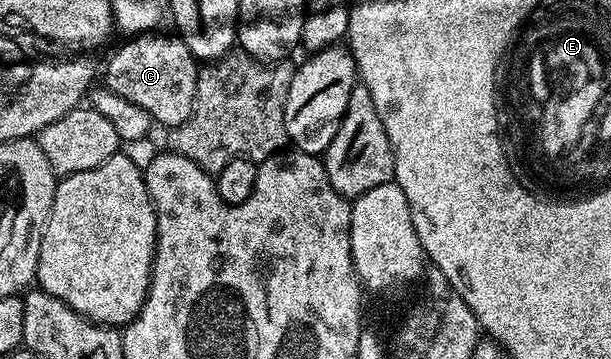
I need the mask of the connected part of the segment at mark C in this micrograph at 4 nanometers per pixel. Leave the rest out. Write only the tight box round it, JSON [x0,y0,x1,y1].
[106,32,200,128]

